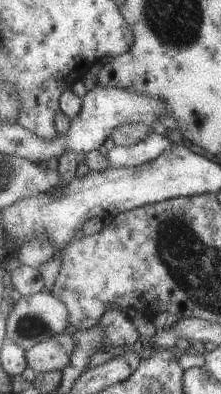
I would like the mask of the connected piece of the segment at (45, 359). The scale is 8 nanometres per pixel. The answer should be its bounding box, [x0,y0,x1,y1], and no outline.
[28,334,76,374]

